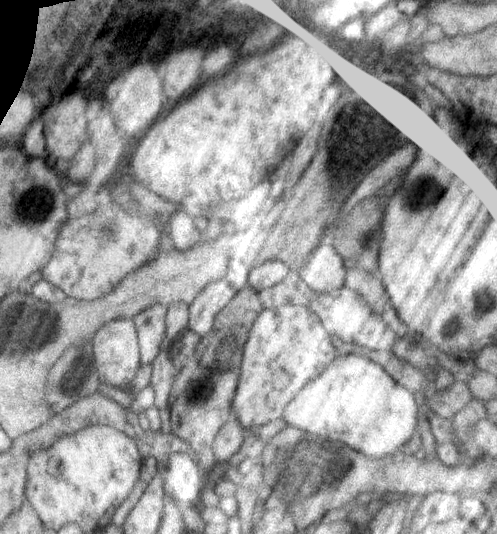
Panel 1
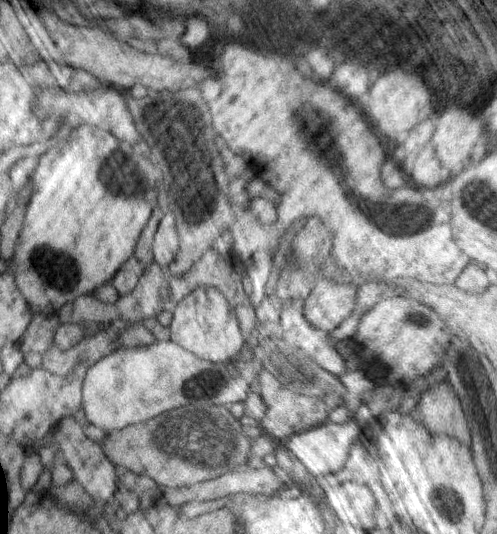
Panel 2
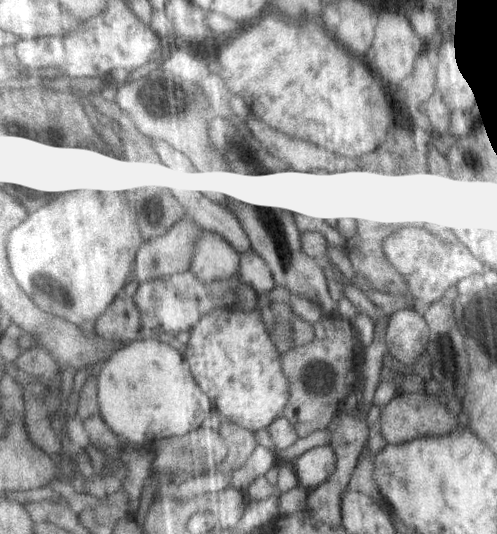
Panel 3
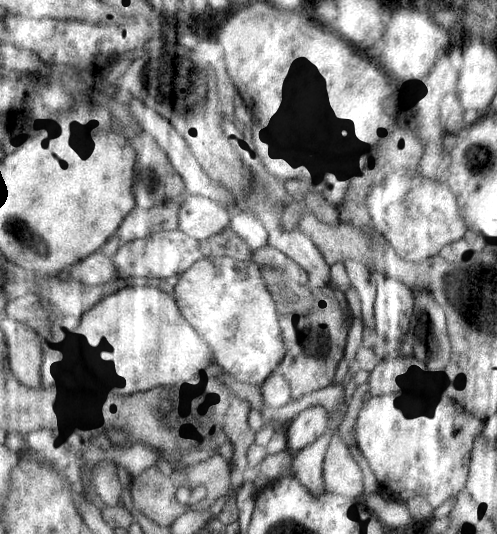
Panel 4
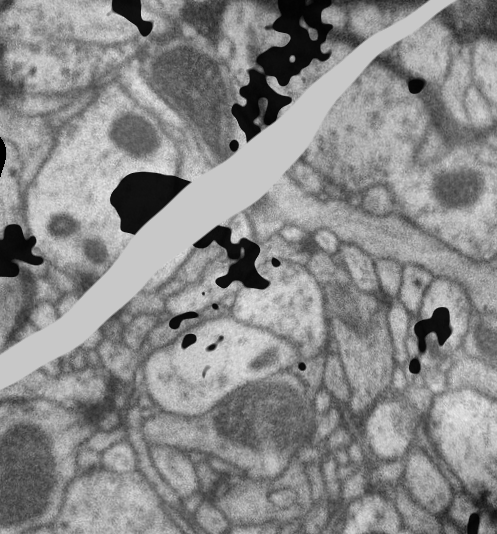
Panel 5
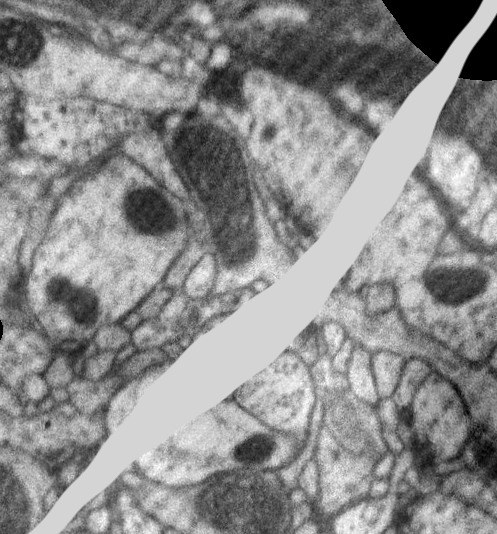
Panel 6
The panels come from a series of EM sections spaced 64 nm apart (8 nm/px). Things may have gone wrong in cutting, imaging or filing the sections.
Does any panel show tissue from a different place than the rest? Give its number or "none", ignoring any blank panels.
none

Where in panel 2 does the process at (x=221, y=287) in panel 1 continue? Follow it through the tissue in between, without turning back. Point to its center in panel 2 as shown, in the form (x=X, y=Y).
(x=318, y=347)

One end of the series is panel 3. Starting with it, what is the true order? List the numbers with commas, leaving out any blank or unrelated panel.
3, 4, 1, 5, 6, 2

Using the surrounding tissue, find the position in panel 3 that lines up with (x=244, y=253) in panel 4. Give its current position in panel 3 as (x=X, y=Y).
(x=248, y=298)

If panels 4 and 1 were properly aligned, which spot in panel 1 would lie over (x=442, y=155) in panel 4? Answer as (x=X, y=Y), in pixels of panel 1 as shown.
(x=77, y=199)

